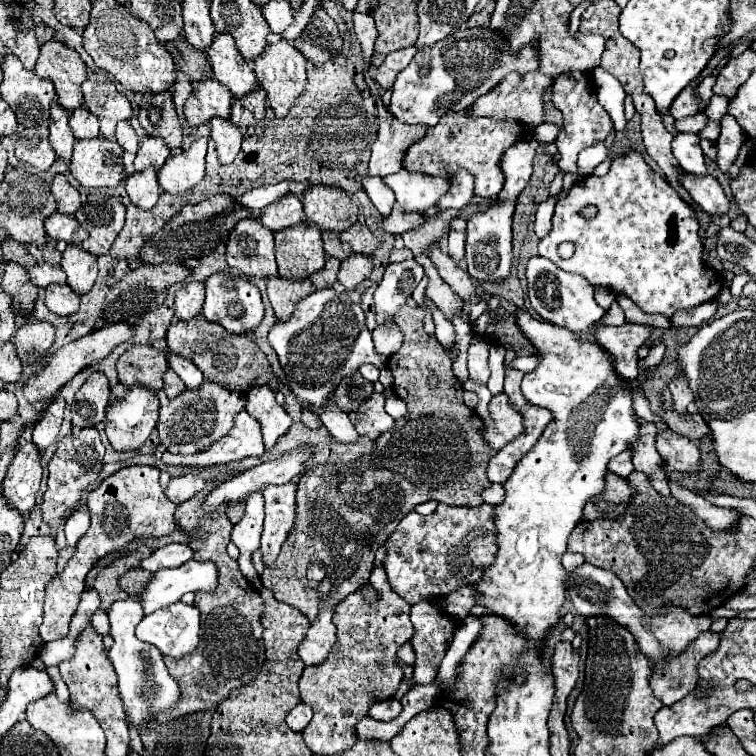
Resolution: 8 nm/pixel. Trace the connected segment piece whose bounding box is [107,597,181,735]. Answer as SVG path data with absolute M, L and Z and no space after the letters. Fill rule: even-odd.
M127 599L127 601L117 601L109 609L109 621L111 621L111 631L109 635L113 637L113 647L109 649L109 659L115 667L115 673L119 677L119 697L125 705L125 715L127 723L131 723L137 733L145 733L149 721L155 717L159 711L173 709L177 701L181 699L181 689L169 669L165 667L163 653L149 643L143 643L135 637L135 625L143 619L143 609L137 603L137 599Z

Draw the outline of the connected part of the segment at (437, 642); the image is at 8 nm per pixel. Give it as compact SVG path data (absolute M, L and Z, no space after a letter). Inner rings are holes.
M421 601L421 603L415 603L411 607L411 623L415 627L415 635L409 643L413 645L415 655L417 655L413 677L415 677L417 685L429 685L437 679L437 669L439 669L441 657L445 655L445 649L449 647L449 641L453 641L453 635L457 633L459 625L461 625L461 619L449 615L443 609L437 609L431 601Z

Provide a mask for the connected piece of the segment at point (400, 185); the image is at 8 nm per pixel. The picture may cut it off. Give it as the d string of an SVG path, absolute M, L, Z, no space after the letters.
M405 169L385 177L383 183L395 193L395 199L405 213L427 213L449 189L449 183L441 177L409 173Z

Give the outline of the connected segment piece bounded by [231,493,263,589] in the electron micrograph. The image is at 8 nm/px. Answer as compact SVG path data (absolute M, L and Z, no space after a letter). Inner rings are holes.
M253 493L247 497L247 509L243 519L233 525L231 531L231 541L239 547L239 569L243 577L255 587L261 589L259 575L253 565L253 553L259 549L259 537L261 537L261 527L263 527L263 495Z

